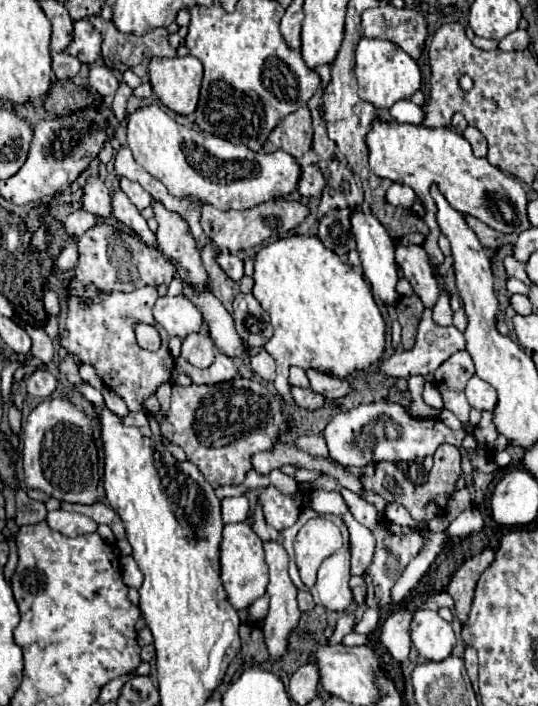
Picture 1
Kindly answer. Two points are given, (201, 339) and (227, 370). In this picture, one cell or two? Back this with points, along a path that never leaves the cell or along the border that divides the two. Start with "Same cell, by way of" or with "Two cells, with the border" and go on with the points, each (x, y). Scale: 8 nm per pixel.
Two cells, with the border (181, 357), (192, 364), (192, 366), (204, 369), (212, 365), (216, 353)

